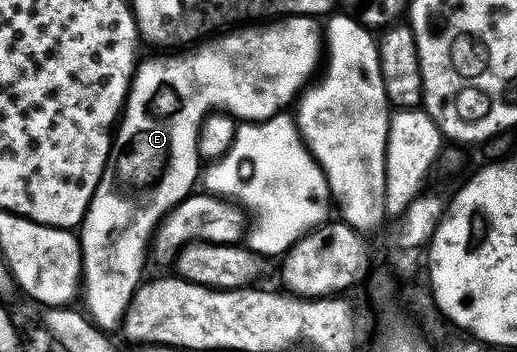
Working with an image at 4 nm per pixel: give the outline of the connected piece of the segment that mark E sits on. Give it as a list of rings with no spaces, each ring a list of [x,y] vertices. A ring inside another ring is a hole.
[[[286,17],[278,22],[282,23],[246,25],[221,37],[211,38],[185,53],[171,54],[174,55],[171,59],[166,56],[169,54],[159,54],[162,55],[159,59],[150,59],[147,63],[145,60],[137,68],[130,87],[130,98],[112,140],[110,161],[106,164],[107,178],[98,187],[102,191],[118,191],[120,198],[114,199],[114,204],[138,210],[138,224],[134,227],[135,244],[142,245],[150,230],[152,235],[156,225],[195,194],[197,187],[194,186],[200,183],[198,134],[211,113],[225,113],[238,121],[264,123],[275,115],[283,114],[286,106],[294,98],[295,102],[311,82],[309,79],[313,77],[318,62],[324,59],[324,31],[319,20],[314,17]]]

